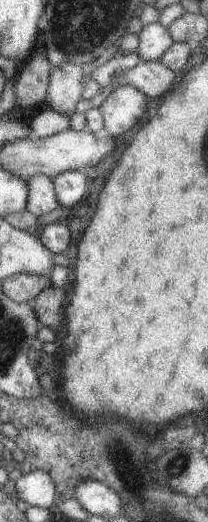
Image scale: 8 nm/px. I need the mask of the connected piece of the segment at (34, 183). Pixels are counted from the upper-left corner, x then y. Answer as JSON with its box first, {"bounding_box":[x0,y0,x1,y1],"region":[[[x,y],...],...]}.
{"bounding_box":[25,175,60,217],"region":[[[34,175],[26,180],[29,189],[28,204],[25,209],[28,212],[40,217],[60,206],[55,195],[53,179],[46,175]]]}

